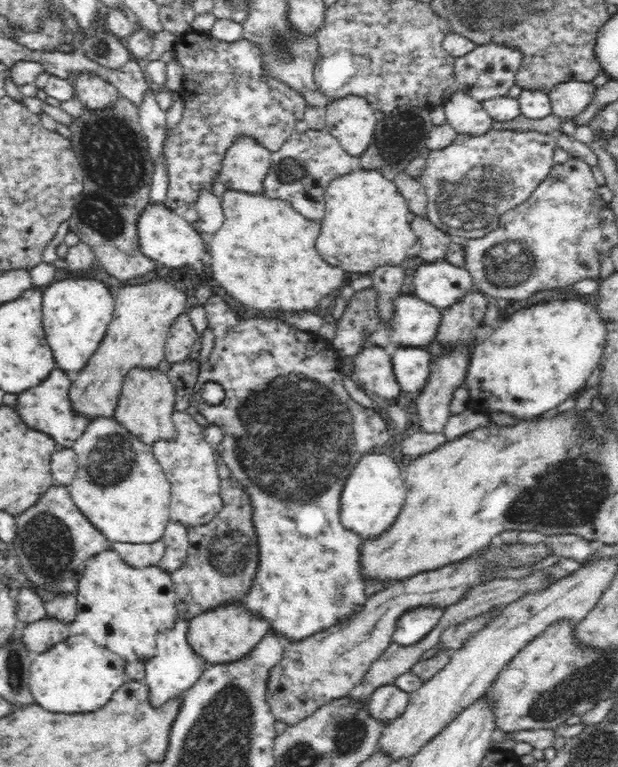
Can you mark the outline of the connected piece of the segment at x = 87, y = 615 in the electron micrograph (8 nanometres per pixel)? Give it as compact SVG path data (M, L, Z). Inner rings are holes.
M114 548L104 549L89 557L74 593L77 610L73 632L85 634L96 643L107 645L109 649L123 656L124 661L128 663L134 660L145 662L156 656L156 635L178 619L176 593L171 573L160 568L159 565L147 565L144 568L129 565Z

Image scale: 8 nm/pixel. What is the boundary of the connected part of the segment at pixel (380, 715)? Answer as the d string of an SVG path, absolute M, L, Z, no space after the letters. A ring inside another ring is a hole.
M394 683L378 687L368 700L371 716L387 725L405 712L409 693L400 690Z

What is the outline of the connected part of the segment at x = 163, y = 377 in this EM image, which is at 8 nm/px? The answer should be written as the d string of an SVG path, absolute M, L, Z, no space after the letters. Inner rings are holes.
M132 368L123 378L123 385L115 408L115 419L130 433L146 444L157 440L172 441L177 435L172 413L176 389L166 373L158 369Z

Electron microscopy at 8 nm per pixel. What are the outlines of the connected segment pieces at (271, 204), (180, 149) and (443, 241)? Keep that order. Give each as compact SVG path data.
M226 188L224 194L222 194L221 205L224 223L214 235L209 236L209 241L207 242L210 255L209 277L213 284L222 287L228 295L240 302L241 305L244 304L245 307L256 308L256 310L263 312L282 310L286 313L300 313L317 309L322 298L335 293L337 289L342 289L342 281L348 274L335 265L330 266L327 261L320 257L316 248L316 240L321 232L321 221L310 220L302 216L302 214L296 211L294 205L287 200L280 199L280 197L267 197L263 193L249 193Z
M191 31L177 37L172 49L175 51L175 60L182 65L184 82L180 95L185 107L182 119L166 136L162 152L169 178L163 202L172 210L181 211L196 202L202 187L212 191L212 180L218 176L221 161L234 138L242 135L255 137L261 145L276 152L295 130L294 124L298 120L303 120L308 104L299 92L265 73L262 68L260 47L249 40L222 42L210 34Z
M416 215L411 221L411 228L422 245L418 257L425 263L444 260L451 244L451 236L438 229L426 216Z

